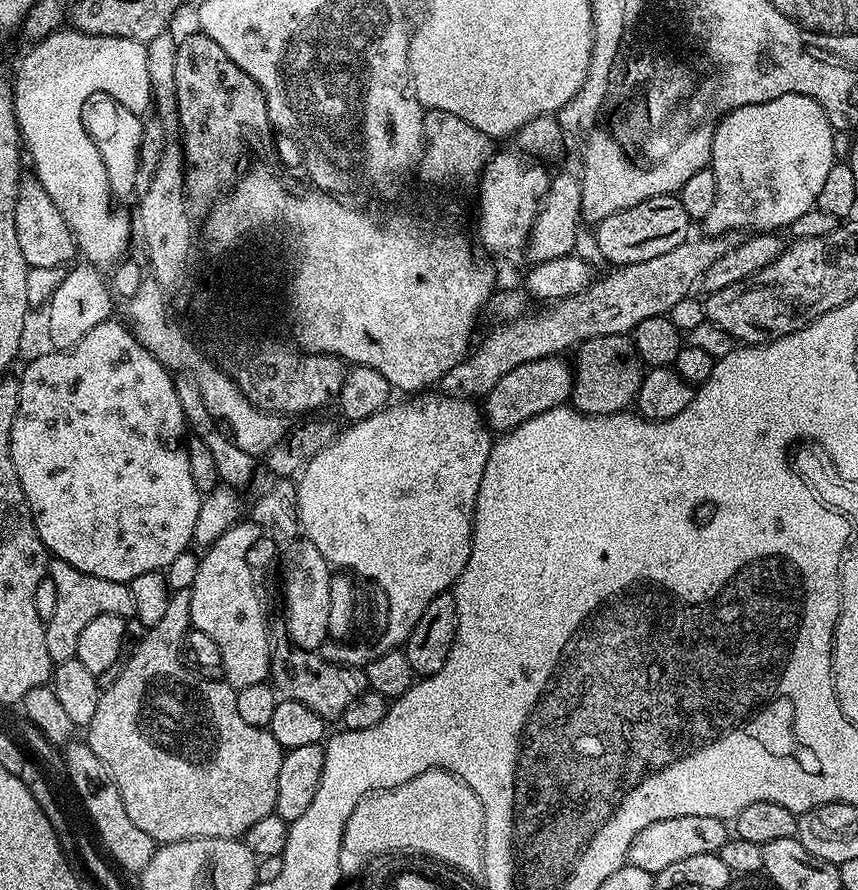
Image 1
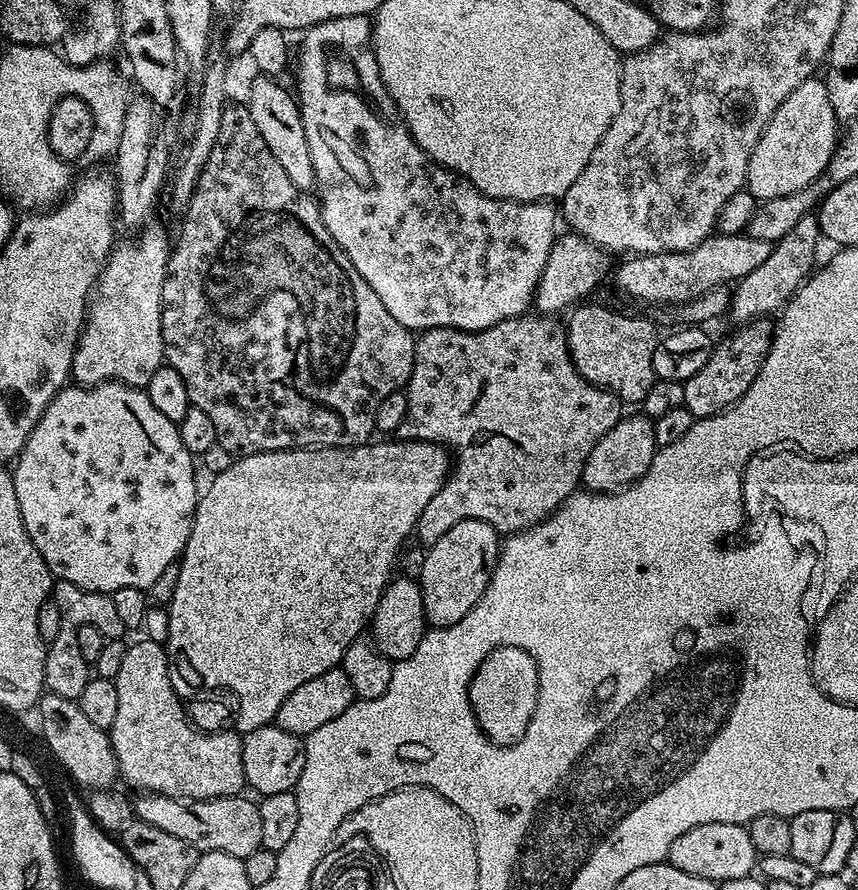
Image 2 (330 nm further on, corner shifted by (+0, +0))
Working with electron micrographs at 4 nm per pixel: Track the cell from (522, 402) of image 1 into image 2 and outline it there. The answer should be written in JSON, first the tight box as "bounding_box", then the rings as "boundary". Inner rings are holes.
{"bounding_box":[166,438,450,734],"boundary":[[[399,438],[385,440],[388,440],[385,444],[369,442],[356,448],[287,448],[284,452],[259,452],[233,459],[230,470],[222,470],[211,477],[212,485],[205,492],[203,489],[196,501],[190,538],[184,547],[184,555],[178,561],[178,586],[174,586],[172,601],[166,605],[170,618],[170,634],[166,641],[168,669],[170,682],[180,697],[229,692],[236,699],[235,731],[240,734],[253,732],[264,724],[273,723],[278,706],[282,706],[282,702],[286,702],[302,682],[310,682],[310,678],[318,678],[318,674],[326,674],[326,670],[337,667],[347,648],[365,635],[384,587],[393,579],[392,567],[400,556],[404,539],[415,533],[422,510],[426,510],[430,498],[438,494],[450,471],[450,453],[440,444]]]}

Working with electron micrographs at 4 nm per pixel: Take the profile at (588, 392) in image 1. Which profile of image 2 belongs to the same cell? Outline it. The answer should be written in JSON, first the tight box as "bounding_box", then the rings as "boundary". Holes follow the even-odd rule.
{"bounding_box":[395,314,622,546],"boundary":[[[525,314],[503,320],[486,330],[477,332],[463,332],[457,328],[429,328],[427,332],[419,333],[414,344],[414,366],[406,385],[408,394],[406,418],[402,426],[398,426],[395,435],[402,440],[421,440],[431,444],[440,444],[443,448],[447,448],[454,457],[447,480],[438,490],[438,494],[430,498],[426,510],[422,510],[416,523],[414,536],[415,539],[421,540],[421,545],[427,546],[438,542],[438,538],[442,538],[442,534],[446,534],[450,526],[458,526],[458,522],[463,520],[486,522],[494,526],[501,534],[521,532],[522,529],[530,528],[533,524],[546,519],[550,513],[555,512],[561,504],[566,502],[568,496],[581,487],[586,458],[590,458],[590,450],[598,446],[602,434],[606,434],[622,418],[622,411],[620,412],[622,401],[614,393],[586,382],[586,378],[578,374],[568,349],[568,334],[565,325],[561,321],[559,324],[558,321],[559,319],[543,314]]]}

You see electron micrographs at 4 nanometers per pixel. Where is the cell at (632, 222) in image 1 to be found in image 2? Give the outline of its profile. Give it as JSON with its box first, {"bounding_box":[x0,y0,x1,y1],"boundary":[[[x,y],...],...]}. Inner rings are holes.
{"bounding_box":[534,230,610,317],"boundary":[[[571,230],[557,235],[556,240],[552,243],[552,249],[550,250],[550,258],[546,258],[546,266],[542,270],[542,278],[538,282],[536,287],[536,299],[534,301],[534,308],[537,313],[545,316],[555,317],[556,312],[560,312],[571,309],[573,306],[581,303],[582,298],[587,292],[592,292],[596,288],[596,283],[603,278],[604,275],[609,275],[610,264],[608,268],[608,260],[610,260],[609,253],[605,252],[603,248],[600,248],[594,242],[590,242],[585,236],[579,236],[577,232]]]}

